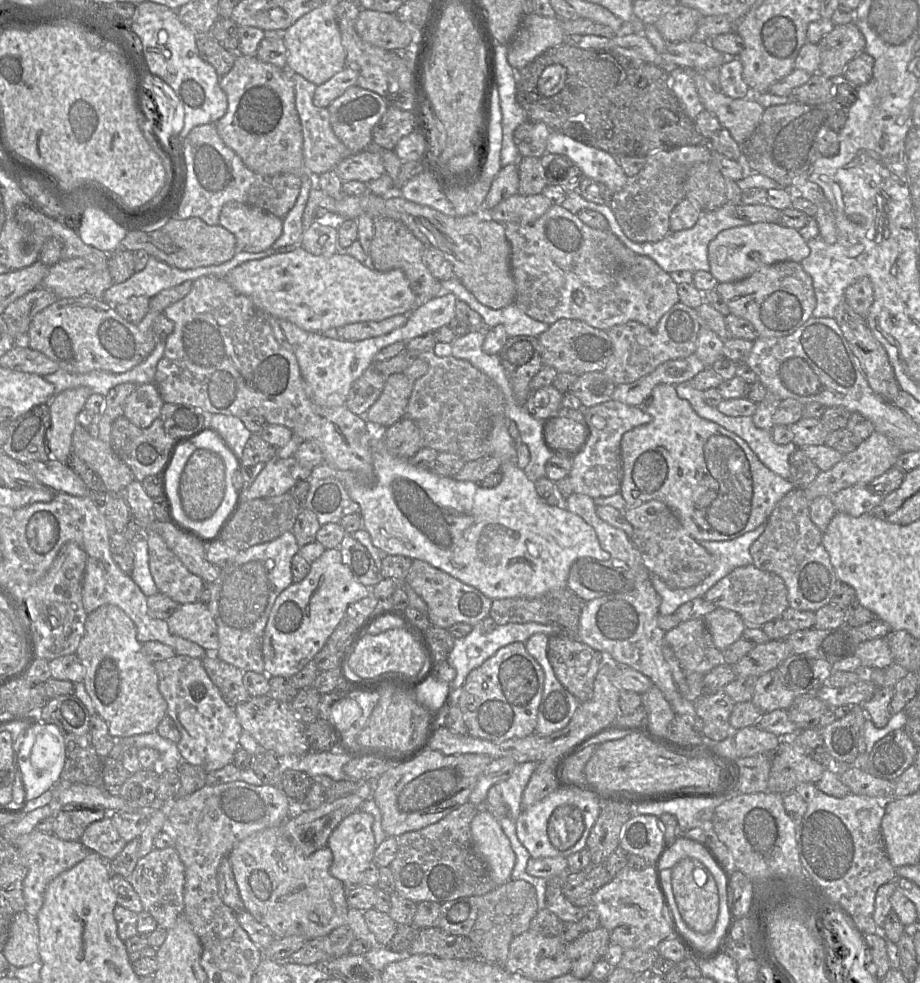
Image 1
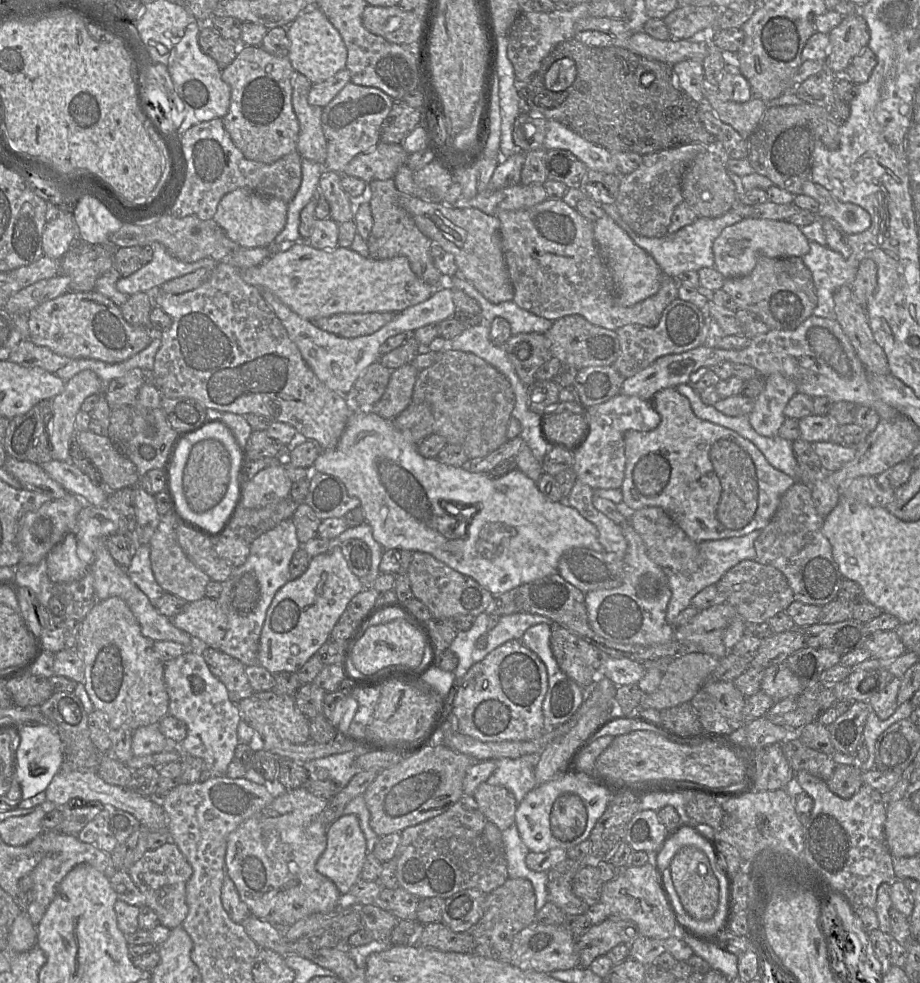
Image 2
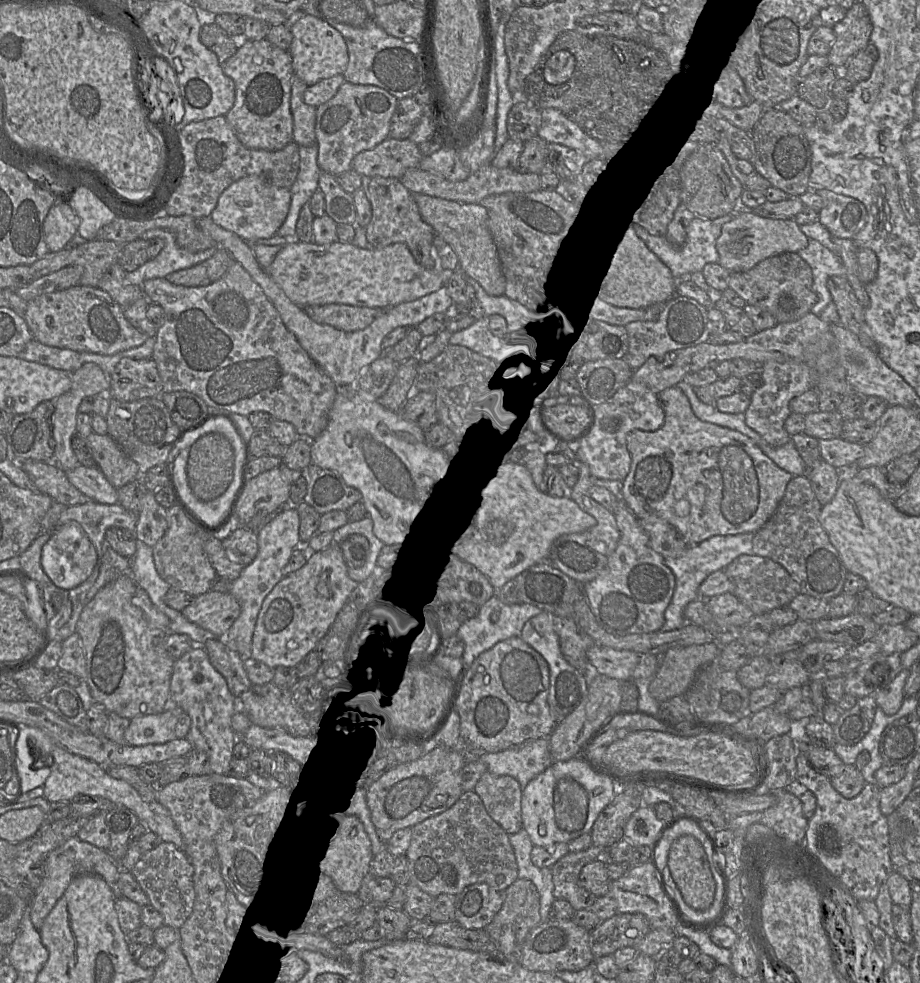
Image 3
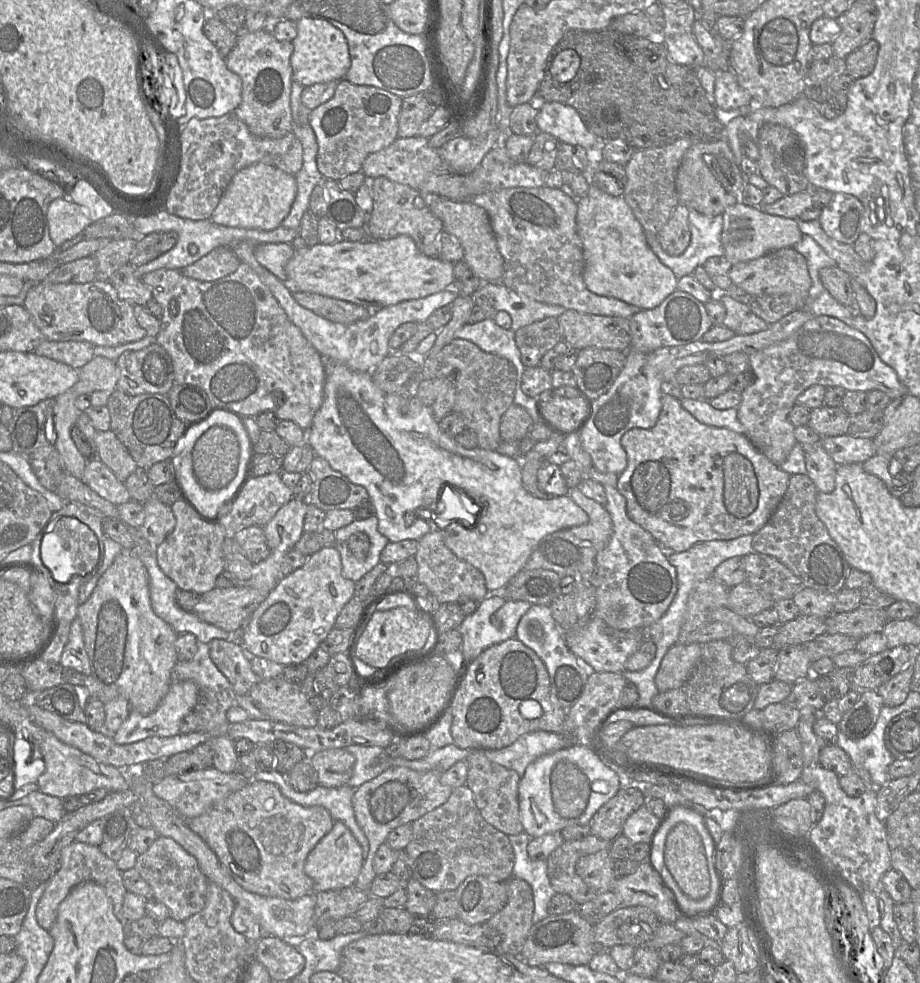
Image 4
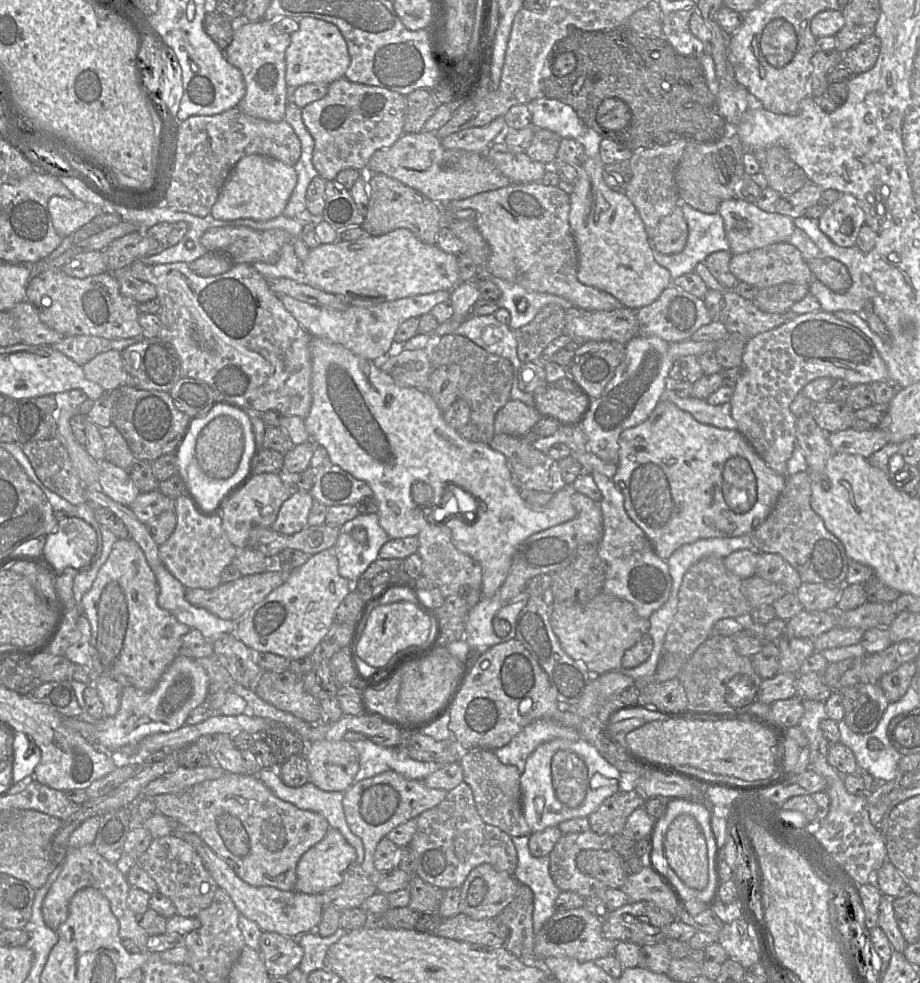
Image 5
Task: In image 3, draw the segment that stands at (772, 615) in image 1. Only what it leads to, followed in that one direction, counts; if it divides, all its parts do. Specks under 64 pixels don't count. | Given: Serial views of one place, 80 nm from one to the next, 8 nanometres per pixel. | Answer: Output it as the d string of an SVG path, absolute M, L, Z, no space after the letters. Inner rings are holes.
M742 555L724 569L733 585L733 594L754 614L768 614L772 610L789 605L800 594L800 586L787 570L770 558L758 555Z

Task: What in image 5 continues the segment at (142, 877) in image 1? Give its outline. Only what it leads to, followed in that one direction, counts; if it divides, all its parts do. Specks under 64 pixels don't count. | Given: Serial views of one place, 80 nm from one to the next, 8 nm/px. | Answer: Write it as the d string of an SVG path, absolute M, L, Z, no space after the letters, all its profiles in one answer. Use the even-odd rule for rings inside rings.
M174 835L153 839L136 863L156 882L158 892L168 897L183 917L197 917L212 903L218 887L201 858L184 840Z

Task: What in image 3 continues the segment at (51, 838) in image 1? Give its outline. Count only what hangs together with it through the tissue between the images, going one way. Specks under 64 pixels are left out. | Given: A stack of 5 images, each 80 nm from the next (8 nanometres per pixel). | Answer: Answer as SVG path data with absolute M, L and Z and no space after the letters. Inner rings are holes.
M76 836L72 837L61 846L54 849L47 857L45 875L34 898L30 912L31 922L37 930L41 928L45 918L63 896L71 881L82 874L101 876L117 894L119 866L111 859L105 850L97 848L89 843L82 842Z

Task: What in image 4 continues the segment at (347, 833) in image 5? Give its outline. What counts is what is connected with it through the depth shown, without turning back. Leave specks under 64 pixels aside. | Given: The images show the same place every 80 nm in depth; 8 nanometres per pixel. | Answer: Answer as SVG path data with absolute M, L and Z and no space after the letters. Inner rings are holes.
M275 769L269 771L258 770L253 780L276 784L282 794L303 806L322 806L326 808L332 819L342 822L352 833L362 848L363 860L368 855L369 842L358 826L352 805L354 788L344 785L341 787L323 787L318 785L310 791L301 792L292 788L286 780L285 774Z

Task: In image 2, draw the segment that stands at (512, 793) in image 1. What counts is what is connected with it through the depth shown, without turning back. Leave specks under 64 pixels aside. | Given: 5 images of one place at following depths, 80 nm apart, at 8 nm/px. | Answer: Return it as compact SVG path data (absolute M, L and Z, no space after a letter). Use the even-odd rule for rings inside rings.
M534 753L516 759L492 759L496 760L496 769L487 782L508 789L519 804L536 787L535 769L540 757L540 753Z

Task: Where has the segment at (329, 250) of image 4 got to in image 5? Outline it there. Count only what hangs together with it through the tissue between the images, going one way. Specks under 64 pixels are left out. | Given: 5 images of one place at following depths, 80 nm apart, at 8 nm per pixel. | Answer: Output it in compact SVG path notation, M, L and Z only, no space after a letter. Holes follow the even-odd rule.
M398 228L380 236L365 235L357 240L338 239L334 243L320 244L311 249L301 264L303 283L351 301L351 305L372 306L420 294L451 291L460 282L458 257L441 250L437 245L422 242L407 228Z

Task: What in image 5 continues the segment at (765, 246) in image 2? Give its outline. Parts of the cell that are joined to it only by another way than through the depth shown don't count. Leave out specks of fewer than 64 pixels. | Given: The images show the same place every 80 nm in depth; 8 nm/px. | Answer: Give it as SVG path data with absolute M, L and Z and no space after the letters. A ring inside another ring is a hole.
M737 196L721 202L718 213L723 218L725 235L732 255L742 254L775 243L786 242L796 228L794 220L790 217L762 211L755 203L746 202Z

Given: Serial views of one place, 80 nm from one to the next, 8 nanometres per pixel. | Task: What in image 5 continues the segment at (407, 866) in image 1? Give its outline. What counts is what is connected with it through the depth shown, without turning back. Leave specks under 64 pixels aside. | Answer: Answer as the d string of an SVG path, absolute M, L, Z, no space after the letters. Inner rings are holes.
M464 781L448 791L442 802L419 815L416 832L408 847L416 863L415 875L442 890L460 888L469 873L485 863L513 875L518 861L512 837L482 820L472 790ZM458 833L464 833L472 840L472 852L465 861L455 854L454 837Z

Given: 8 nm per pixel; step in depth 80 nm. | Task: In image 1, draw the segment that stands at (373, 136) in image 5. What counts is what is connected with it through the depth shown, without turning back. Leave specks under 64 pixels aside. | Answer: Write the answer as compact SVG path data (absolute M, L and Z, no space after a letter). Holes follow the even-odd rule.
M357 85L349 87L327 108L330 124L338 139L351 151L351 155L367 149L372 144L372 129L380 121L389 107L389 102L381 95Z

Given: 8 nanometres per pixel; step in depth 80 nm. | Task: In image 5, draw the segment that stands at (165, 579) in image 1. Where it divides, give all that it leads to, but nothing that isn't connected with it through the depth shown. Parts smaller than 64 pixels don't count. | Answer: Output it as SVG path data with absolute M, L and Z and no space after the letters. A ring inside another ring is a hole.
M188 494L175 500L174 513L176 515L176 528L169 539L159 546L159 556L162 564L169 572L188 589L214 590L221 584L223 570L232 564L236 554L236 547L230 542L222 526L221 514L213 517L200 515L193 507Z

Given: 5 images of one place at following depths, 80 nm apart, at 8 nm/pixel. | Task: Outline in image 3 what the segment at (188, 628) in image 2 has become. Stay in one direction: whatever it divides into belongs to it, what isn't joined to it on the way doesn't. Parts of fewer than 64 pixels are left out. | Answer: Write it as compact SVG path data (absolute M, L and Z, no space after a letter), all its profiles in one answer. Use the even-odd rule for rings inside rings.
M210 590L196 597L182 613L191 622L220 638L238 618L240 611L239 602L230 592Z

